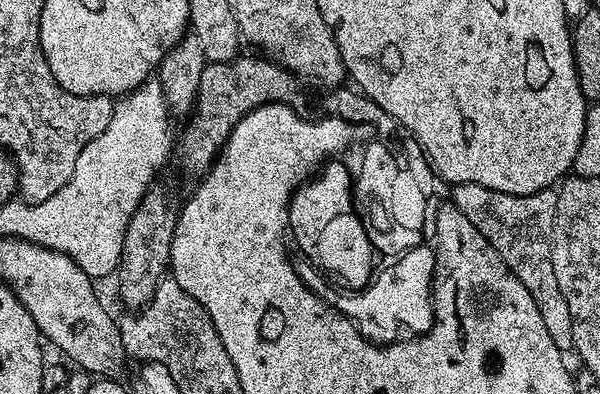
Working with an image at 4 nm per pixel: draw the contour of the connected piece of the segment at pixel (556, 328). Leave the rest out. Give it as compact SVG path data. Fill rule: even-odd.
M458 184L451 189L451 192L451 203L455 204L458 210L462 210L462 214L466 214L466 218L470 218L470 222L474 222L474 226L478 226L478 230L488 239L490 246L494 246L494 250L498 250L498 254L504 259L509 270L519 278L522 286L526 286L526 290L530 290L530 298L534 298L534 302L538 306L538 314L542 314L542 322L546 322L546 330L550 330L550 338L554 338L554 344L563 352L571 351L573 349L573 318L570 317L570 306L566 306L566 298L562 298L562 290L558 290L558 278L554 278L554 262L552 261L552 227L556 213L556 192L552 188L543 188L541 192L535 192L529 196L519 196L518 194L502 194L502 190L490 190L477 184Z

